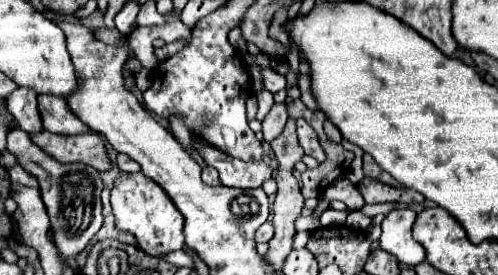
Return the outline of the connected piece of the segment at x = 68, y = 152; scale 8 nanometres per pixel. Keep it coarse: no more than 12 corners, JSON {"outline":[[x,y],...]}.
{"outline":[[49,131],[31,139],[61,163],[113,167],[99,133],[65,137]]}

